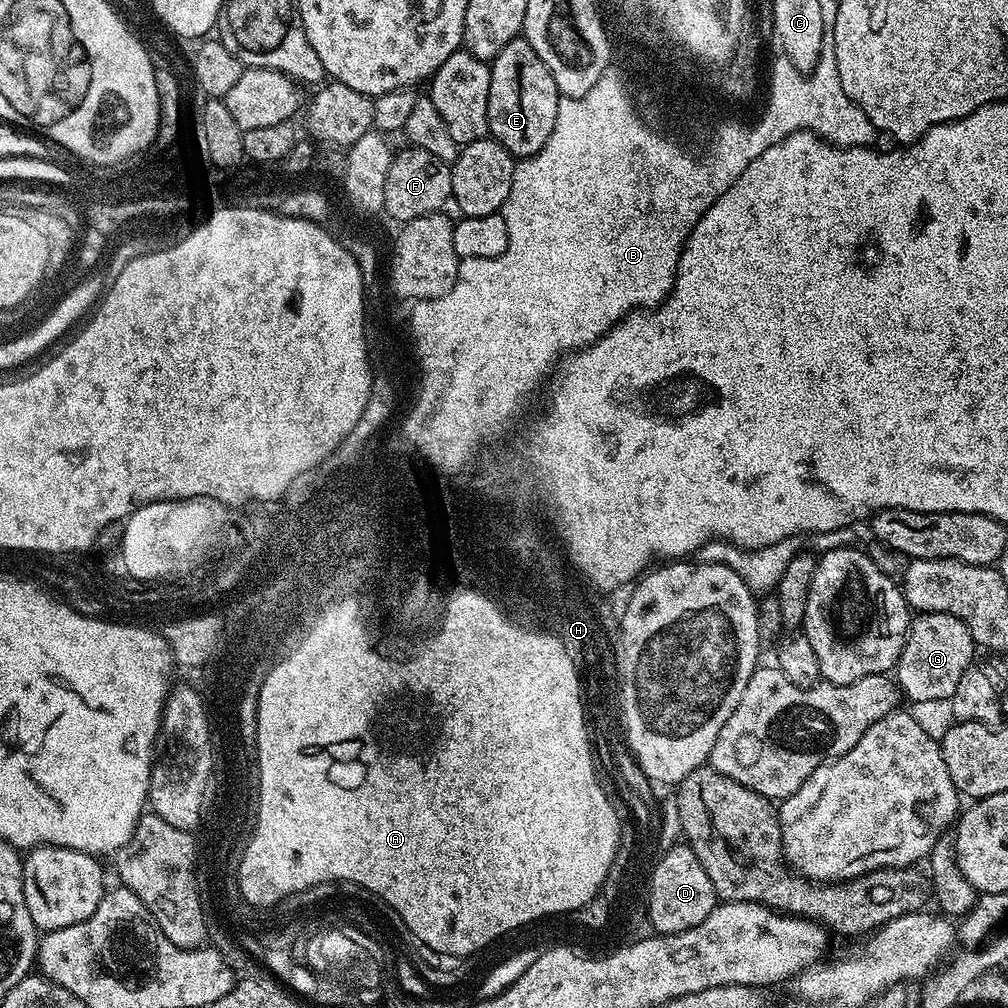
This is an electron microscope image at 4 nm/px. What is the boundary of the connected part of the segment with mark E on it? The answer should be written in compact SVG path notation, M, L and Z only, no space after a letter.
M511 40L490 64L490 102L488 103L488 130L491 139L510 153L513 158L538 154L554 130L558 118L558 102L561 94L556 88L546 62L534 54L527 40Z

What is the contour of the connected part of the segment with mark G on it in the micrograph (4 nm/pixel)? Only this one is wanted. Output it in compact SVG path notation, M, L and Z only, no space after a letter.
M926 612L917 615L908 625L908 637L896 663L894 679L911 703L951 700L962 674L974 662L975 652L978 652L977 645L973 644L970 630L966 630L962 621L950 614Z

